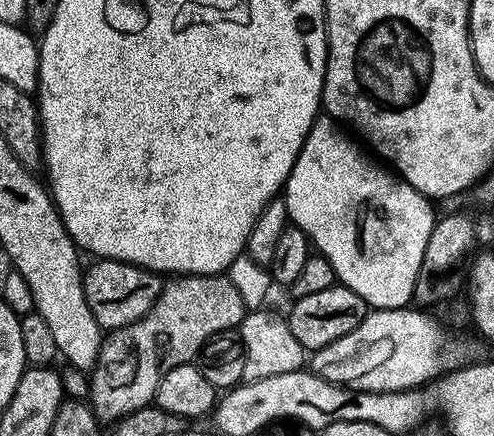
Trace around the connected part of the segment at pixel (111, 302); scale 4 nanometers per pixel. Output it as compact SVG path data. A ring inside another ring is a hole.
M98 259L91 267L89 264L85 268L82 284L88 309L92 309L92 317L96 317L103 332L109 333L132 325L148 314L162 292L164 279L161 274L148 271L145 267L121 263L115 259Z

